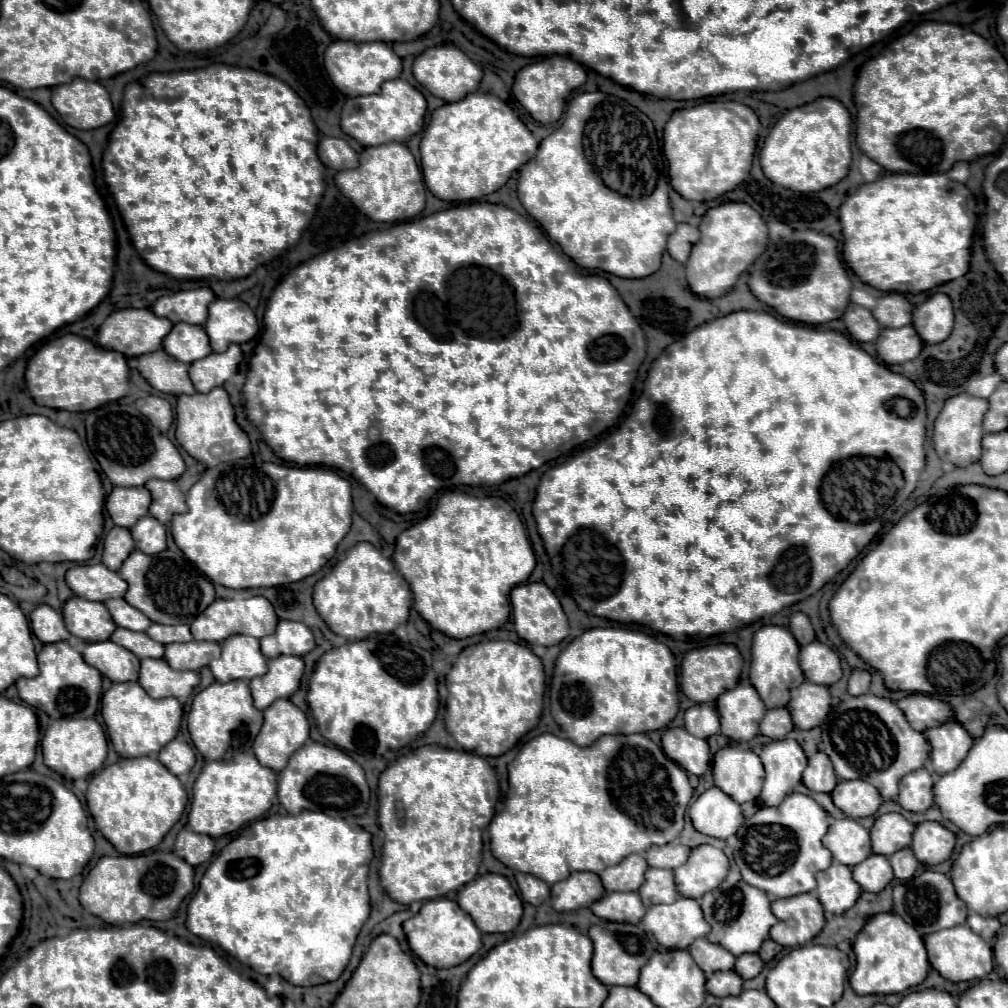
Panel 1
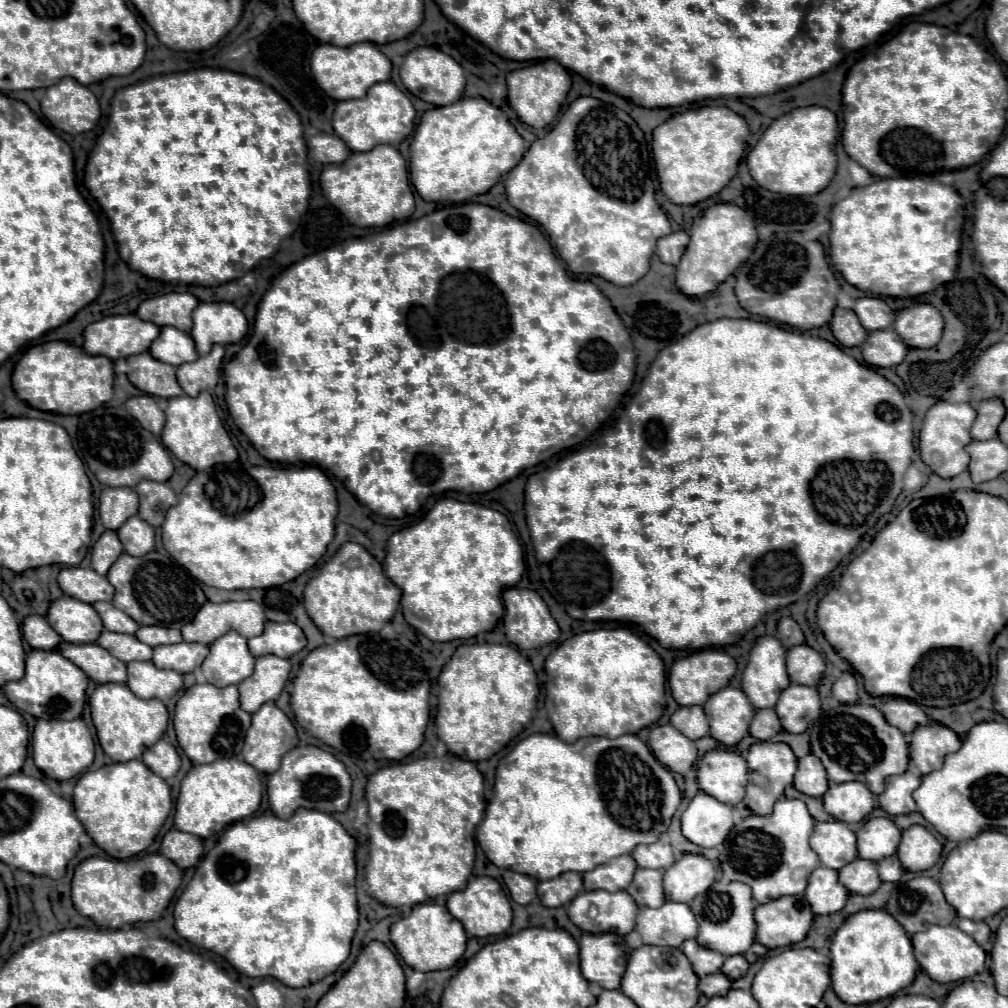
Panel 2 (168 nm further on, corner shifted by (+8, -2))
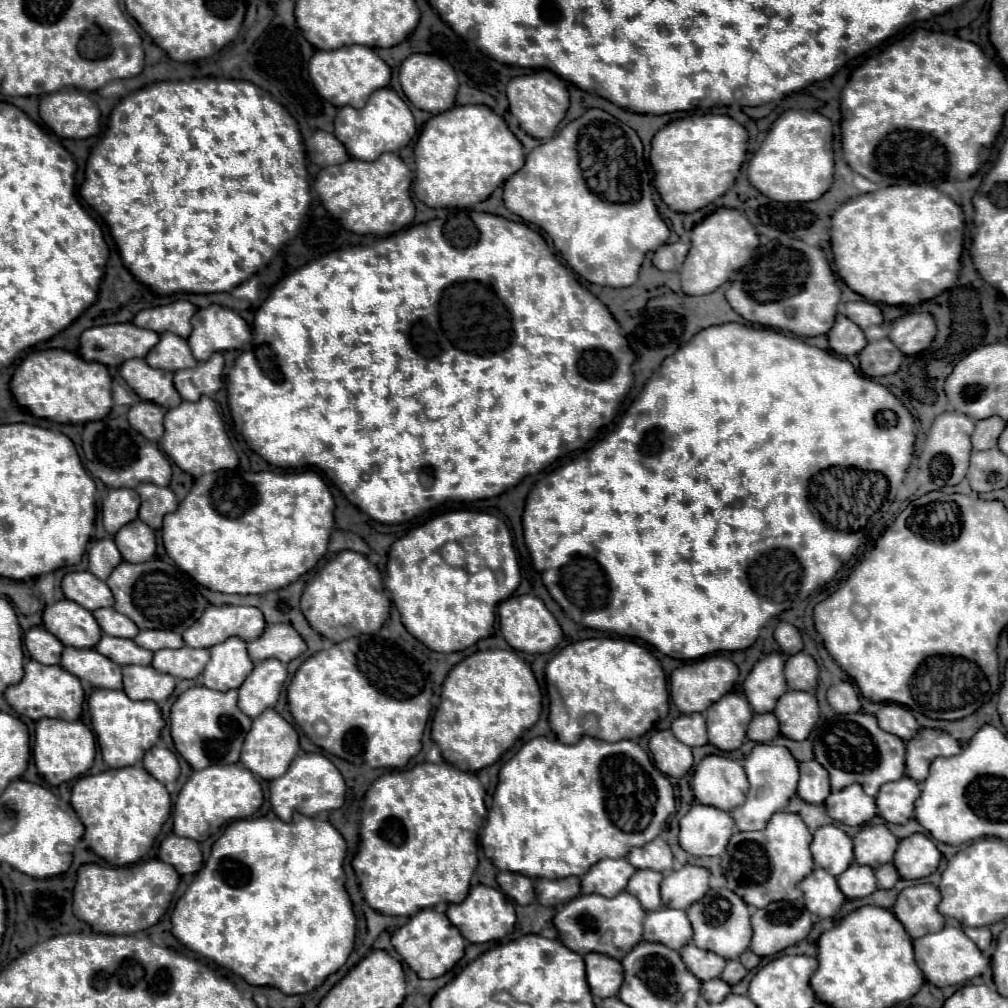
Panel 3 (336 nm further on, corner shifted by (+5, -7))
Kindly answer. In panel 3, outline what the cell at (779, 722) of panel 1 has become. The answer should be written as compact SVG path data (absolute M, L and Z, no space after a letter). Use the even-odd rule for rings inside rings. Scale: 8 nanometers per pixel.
M773 713L755 715L747 729L747 737L755 743L771 743L777 735L779 735L779 721Z

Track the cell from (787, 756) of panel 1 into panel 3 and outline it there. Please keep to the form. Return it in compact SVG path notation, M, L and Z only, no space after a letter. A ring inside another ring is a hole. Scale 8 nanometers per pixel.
M755 745L753 751L743 759L745 773L749 777L749 791L747 799L741 807L733 809L731 817L737 821L739 831L753 831L753 829L765 829L767 821L773 813L783 811L789 803L789 799L795 795L797 781L799 781L799 763L789 753L787 747L779 745Z

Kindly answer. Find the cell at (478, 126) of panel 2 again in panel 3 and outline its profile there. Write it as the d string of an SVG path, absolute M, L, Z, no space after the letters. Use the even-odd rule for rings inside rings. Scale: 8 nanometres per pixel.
M457 105L445 113L433 115L421 131L415 145L415 197L427 207L459 207L467 209L485 201L505 179L523 167L525 151L519 139L511 133L503 117L491 111L487 105Z

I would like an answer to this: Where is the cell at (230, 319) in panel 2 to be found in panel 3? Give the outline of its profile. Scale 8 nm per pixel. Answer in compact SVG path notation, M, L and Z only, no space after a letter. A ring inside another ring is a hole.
M221 305L199 309L191 325L193 331L187 343L197 361L207 361L215 351L243 349L251 343L251 329L245 319Z

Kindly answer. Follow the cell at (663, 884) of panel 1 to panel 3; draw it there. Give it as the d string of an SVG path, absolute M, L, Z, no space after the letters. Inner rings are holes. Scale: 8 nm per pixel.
M641 869L635 871L635 875L629 879L627 891L639 899L645 911L661 909L661 897L659 897L659 885L663 881L663 873Z

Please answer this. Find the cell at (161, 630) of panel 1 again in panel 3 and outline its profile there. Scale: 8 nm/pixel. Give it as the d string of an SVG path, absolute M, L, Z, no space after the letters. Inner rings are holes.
M141 631L135 639L133 639L139 647L143 649L149 649L149 651L159 651L159 649L179 649L183 647L183 639L179 633L173 633L173 631Z

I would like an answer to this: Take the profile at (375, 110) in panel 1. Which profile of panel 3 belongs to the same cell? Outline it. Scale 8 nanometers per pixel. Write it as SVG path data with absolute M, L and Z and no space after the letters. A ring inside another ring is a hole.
M391 87L377 89L361 109L353 109L351 105L341 107L335 117L335 137L343 141L353 159L361 161L375 161L385 151L399 151L415 137L415 133L417 127L411 109Z

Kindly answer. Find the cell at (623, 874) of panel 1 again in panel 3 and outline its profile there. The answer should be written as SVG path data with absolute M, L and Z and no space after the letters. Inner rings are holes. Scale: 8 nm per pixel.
M603 859L581 877L581 893L599 893L603 897L615 897L627 887L627 881L635 873L635 867L627 859Z

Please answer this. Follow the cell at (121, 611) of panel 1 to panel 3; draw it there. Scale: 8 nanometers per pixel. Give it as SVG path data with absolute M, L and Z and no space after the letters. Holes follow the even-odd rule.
M107 607L107 609L95 609L93 615L95 615L97 623L101 625L103 633L107 633L107 635L133 639L135 633L139 633L137 625L135 625L129 617L125 617L125 615L121 615L119 611L115 611L113 607Z

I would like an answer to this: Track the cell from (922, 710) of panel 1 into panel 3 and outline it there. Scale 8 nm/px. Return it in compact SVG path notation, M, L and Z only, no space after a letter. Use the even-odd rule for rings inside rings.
M889 703L889 705L883 705L879 711L877 711L877 721L879 721L879 727L887 733L893 733L897 737L901 737L903 741L911 739L917 729L921 727L917 723L917 719L913 717L913 713L903 707L903 705L895 705L895 703Z

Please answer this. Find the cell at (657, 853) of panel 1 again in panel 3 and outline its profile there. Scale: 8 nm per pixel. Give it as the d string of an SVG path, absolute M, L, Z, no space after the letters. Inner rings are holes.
M661 837L649 841L643 847L631 849L627 859L635 869L653 869L653 871L661 871L661 873L673 869L673 853Z

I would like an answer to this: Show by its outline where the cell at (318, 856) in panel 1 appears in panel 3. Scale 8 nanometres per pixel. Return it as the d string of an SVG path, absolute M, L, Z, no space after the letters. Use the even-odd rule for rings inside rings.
M295 813L291 823L281 819L239 819L215 841L209 859L195 875L171 913L173 935L191 951L241 975L249 985L277 987L285 995L309 993L331 973L339 971L355 941L355 915L345 889L343 861L347 843L329 823Z

